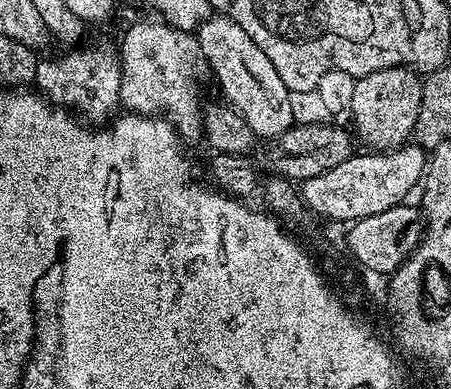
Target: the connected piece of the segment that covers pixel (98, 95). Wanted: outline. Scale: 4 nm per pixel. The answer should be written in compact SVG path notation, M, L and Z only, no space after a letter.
M83 46L64 50L67 52L57 56L56 59L40 58L33 83L38 94L48 103L54 103L56 107L64 108L68 112L78 113L84 120L99 125L110 120L111 110L120 106L119 90L122 75L120 56L107 47Z

